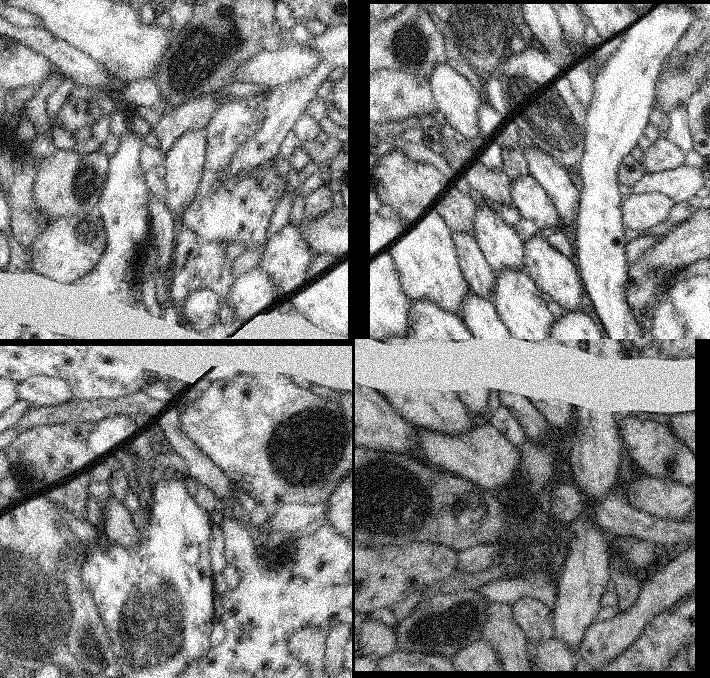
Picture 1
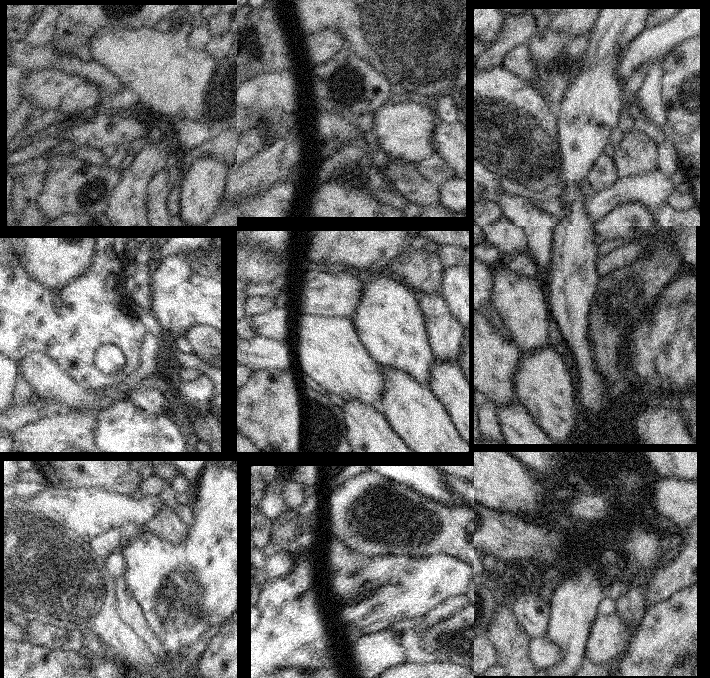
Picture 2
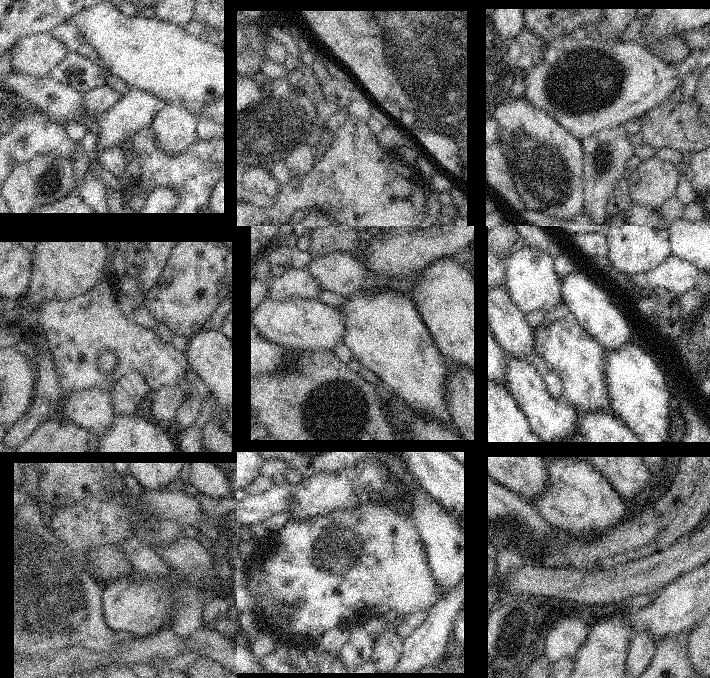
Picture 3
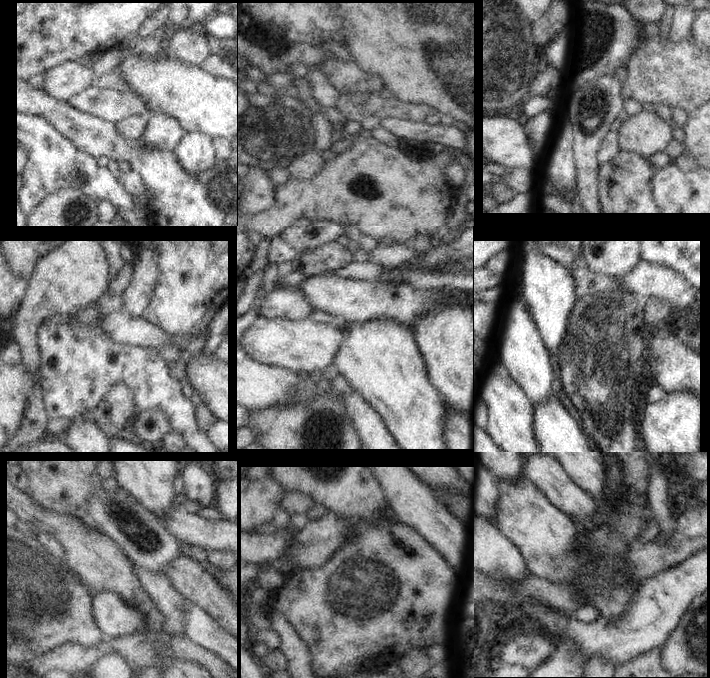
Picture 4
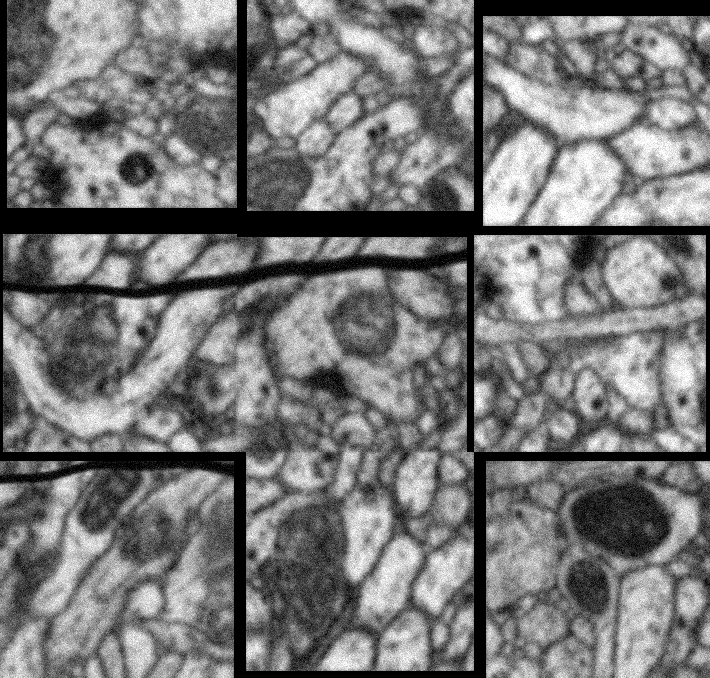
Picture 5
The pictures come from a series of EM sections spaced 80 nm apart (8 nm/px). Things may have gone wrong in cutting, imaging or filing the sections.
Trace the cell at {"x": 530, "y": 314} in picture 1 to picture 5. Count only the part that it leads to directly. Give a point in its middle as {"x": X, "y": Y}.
{"x": 400, "y": 656}

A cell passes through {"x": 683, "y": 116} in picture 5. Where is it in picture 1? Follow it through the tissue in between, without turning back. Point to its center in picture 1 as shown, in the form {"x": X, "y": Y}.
{"x": 252, "y": 295}

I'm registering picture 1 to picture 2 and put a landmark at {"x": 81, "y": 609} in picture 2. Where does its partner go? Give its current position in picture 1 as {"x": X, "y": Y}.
{"x": 42, "y": 649}

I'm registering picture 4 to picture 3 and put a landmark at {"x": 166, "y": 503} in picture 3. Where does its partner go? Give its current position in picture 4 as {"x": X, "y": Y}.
{"x": 158, "y": 516}

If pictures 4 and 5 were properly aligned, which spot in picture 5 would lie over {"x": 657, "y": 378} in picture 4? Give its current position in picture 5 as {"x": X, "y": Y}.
{"x": 258, "y": 576}

